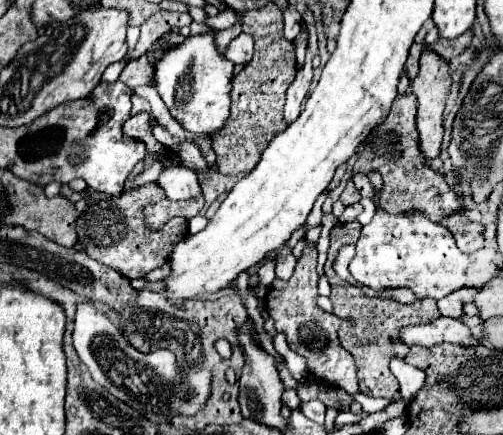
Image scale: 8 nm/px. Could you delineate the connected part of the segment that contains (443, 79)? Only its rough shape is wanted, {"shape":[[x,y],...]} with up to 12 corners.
{"shape":[[424,47],[412,81],[422,153],[438,157],[452,75]]}

